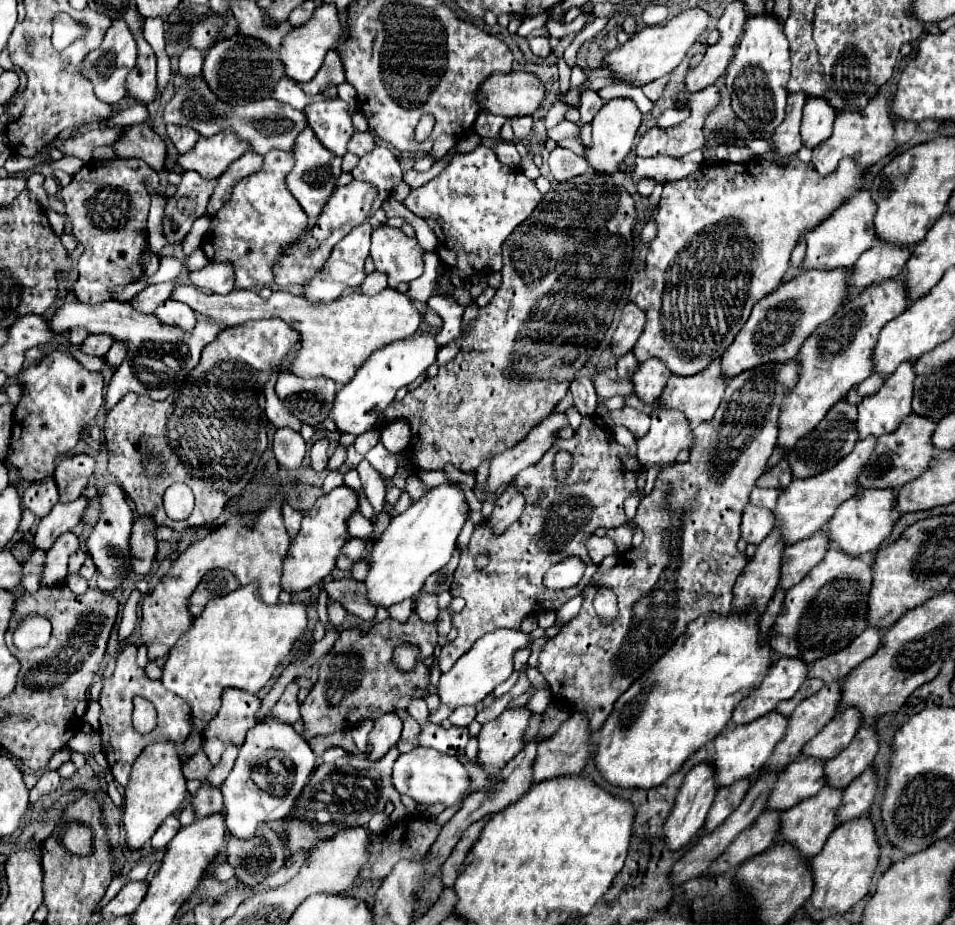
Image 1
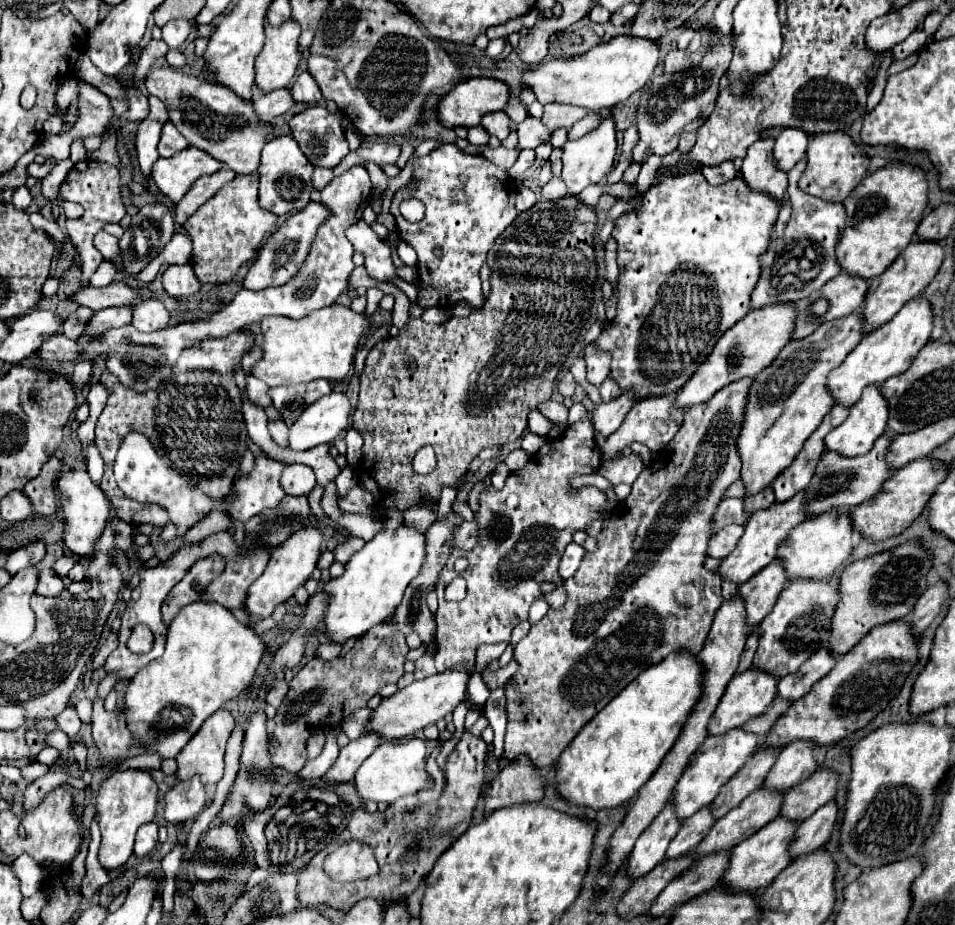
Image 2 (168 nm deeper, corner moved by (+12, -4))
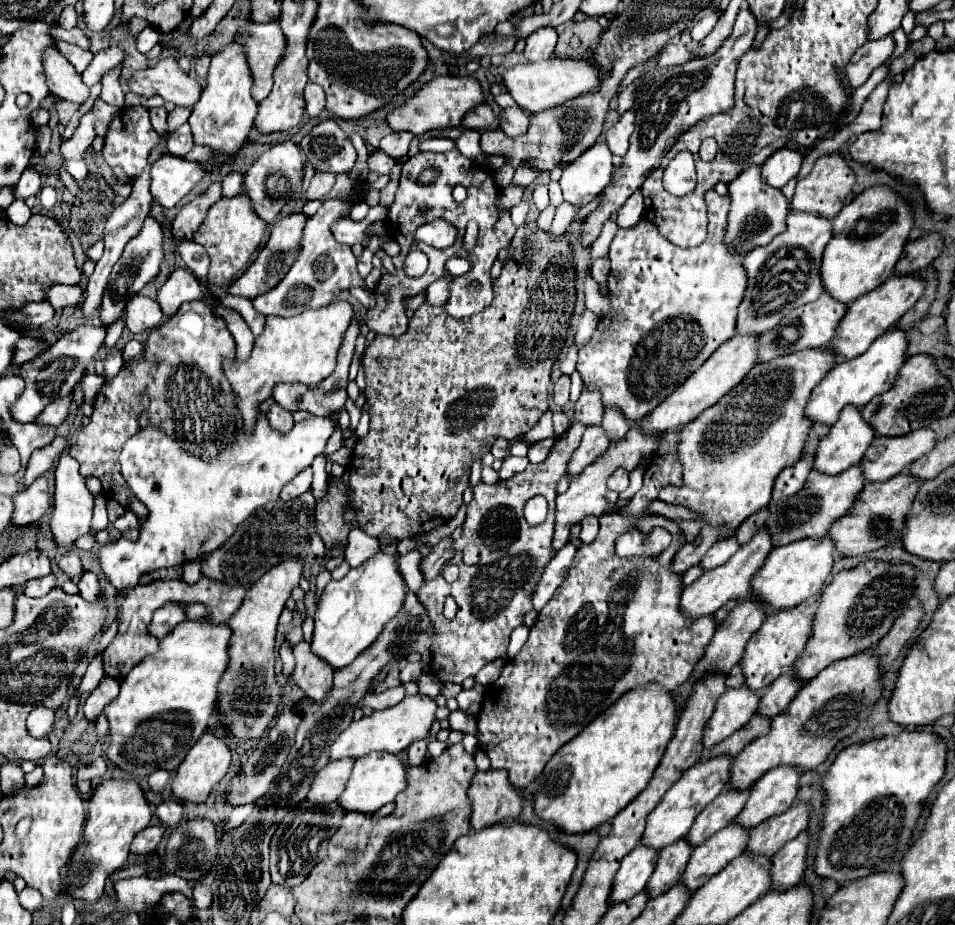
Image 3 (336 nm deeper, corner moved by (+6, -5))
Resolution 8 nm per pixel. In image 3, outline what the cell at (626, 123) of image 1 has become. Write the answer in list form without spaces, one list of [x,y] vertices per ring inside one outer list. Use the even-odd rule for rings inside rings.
[[[597,142],[575,162],[567,164],[559,180],[565,202],[581,208],[601,194],[603,188],[611,182],[615,170],[611,158],[613,154],[609,146],[605,142]]]

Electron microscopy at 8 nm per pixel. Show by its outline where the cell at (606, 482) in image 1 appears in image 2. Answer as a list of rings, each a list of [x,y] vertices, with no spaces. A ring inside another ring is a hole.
[[[579,421],[573,423],[569,429],[565,429],[561,433],[561,437],[547,441],[531,459],[529,463],[515,473],[509,473],[505,487],[501,491],[489,489],[485,493],[481,493],[479,497],[479,511],[475,515],[475,519],[481,525],[481,537],[479,543],[473,551],[461,551],[461,549],[453,549],[447,567],[441,571],[441,581],[445,583],[437,583],[437,599],[439,599],[439,609],[435,613],[435,621],[437,621],[437,635],[435,635],[435,643],[437,643],[437,653],[435,653],[435,667],[437,671],[447,671],[451,667],[455,667],[457,663],[465,661],[465,663],[473,663],[475,657],[475,649],[483,643],[499,643],[505,641],[509,643],[511,639],[511,631],[519,621],[525,621],[529,615],[529,607],[539,599],[545,599],[549,609],[553,611],[561,611],[563,603],[565,603],[565,579],[561,579],[557,575],[557,567],[559,567],[559,559],[565,551],[565,547],[573,541],[573,533],[585,529],[587,525],[591,525],[595,519],[599,519],[601,509],[607,503],[607,495],[605,491],[597,489],[597,487],[581,487],[575,489],[569,479],[573,475],[589,475],[599,471],[601,467],[601,455],[597,455],[597,447],[595,445],[583,445],[587,443],[581,435],[581,431],[589,427],[591,431],[591,423]],[[457,557],[467,557],[469,559],[469,569],[465,573],[461,573],[461,577],[465,577],[467,581],[467,595],[463,601],[445,601],[443,599],[443,591],[445,585],[457,577],[453,563]],[[541,581],[553,581],[557,585],[555,591],[551,593],[541,593],[539,591],[539,583]]]

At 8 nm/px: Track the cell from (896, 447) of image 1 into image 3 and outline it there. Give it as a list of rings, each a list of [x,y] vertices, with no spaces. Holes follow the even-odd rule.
[[[859,464],[851,466],[849,470],[837,474],[837,476],[827,476],[821,472],[811,472],[807,476],[807,484],[791,498],[775,502],[769,502],[769,518],[765,520],[763,528],[767,528],[767,532],[771,532],[771,536],[775,536],[775,544],[783,546],[783,544],[791,544],[795,540],[803,540],[807,536],[827,536],[827,530],[831,528],[831,524],[835,520],[839,520],[843,514],[847,514],[847,510],[853,506],[853,502],[857,500],[857,494],[861,492],[865,484],[863,478],[863,470],[859,468]]]

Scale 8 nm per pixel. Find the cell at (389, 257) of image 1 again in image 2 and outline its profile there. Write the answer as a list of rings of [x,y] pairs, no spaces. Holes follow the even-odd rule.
[[[359,221],[347,229],[347,239],[353,243],[355,251],[363,253],[365,269],[373,279],[384,282],[397,277],[397,267],[391,259],[391,253],[397,247],[395,243],[399,243],[397,231],[393,231],[391,237],[381,239],[365,221]]]

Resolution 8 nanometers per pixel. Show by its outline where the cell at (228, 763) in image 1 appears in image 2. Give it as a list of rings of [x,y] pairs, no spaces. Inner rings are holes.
[[[195,775],[187,781],[177,783],[165,795],[165,801],[167,801],[165,817],[171,825],[199,817],[199,813],[207,807],[207,793],[205,785],[201,783],[201,777]]]

